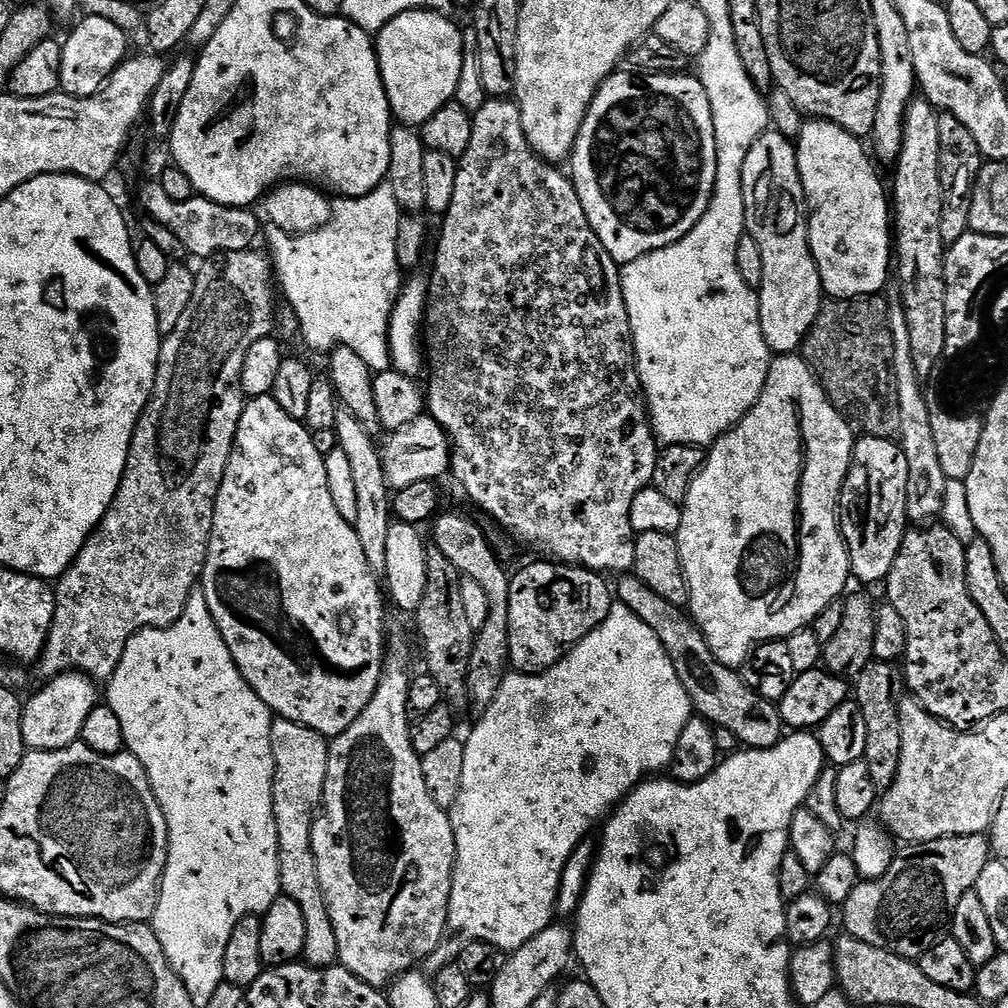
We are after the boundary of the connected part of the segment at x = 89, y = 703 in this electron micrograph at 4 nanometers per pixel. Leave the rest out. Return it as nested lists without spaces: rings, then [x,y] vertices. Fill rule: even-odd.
[[[63,672],[60,676],[51,677],[45,684],[48,684],[45,688],[38,689],[32,697],[24,700],[22,738],[25,749],[33,752],[62,750],[77,743],[87,718],[98,707],[97,685],[81,672]]]

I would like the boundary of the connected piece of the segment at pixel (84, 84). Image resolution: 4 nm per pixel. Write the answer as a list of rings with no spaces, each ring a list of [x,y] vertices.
[[[84,16],[81,24],[62,44],[60,86],[68,96],[93,96],[112,77],[115,68],[123,64],[128,52],[129,33],[122,31],[106,18]]]

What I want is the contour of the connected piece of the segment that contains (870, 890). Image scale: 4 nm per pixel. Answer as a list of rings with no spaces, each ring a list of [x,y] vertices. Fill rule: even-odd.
[[[987,835],[947,836],[927,840],[925,844],[904,846],[893,855],[889,868],[876,879],[861,879],[842,905],[844,928],[847,935],[858,938],[870,946],[878,946],[899,956],[918,958],[936,939],[940,919],[947,917],[962,894],[975,889],[982,870],[990,859],[990,840]]]

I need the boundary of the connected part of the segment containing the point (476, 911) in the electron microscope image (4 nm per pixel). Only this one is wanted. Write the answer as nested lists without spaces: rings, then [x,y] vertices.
[[[613,603],[608,611],[608,617],[600,623],[589,636],[583,636],[569,652],[552,668],[545,672],[538,672],[535,676],[523,674],[505,675],[502,686],[490,707],[483,709],[476,729],[464,740],[464,757],[462,758],[462,784],[458,790],[458,798],[450,810],[452,829],[456,839],[456,869],[450,890],[450,906],[448,907],[448,932],[441,940],[440,945],[422,961],[425,973],[434,974],[442,970],[442,966],[453,963],[459,957],[462,949],[470,940],[481,940],[492,944],[505,954],[511,954],[526,946],[530,938],[534,938],[543,929],[553,923],[554,909],[562,870],[574,854],[574,850],[585,839],[584,836],[592,828],[596,819],[607,817],[611,809],[615,808],[637,784],[649,775],[656,774],[659,768],[667,769],[676,755],[676,743],[682,734],[682,726],[692,719],[694,709],[692,701],[688,699],[688,691],[682,686],[662,642],[628,609],[625,604]]]

